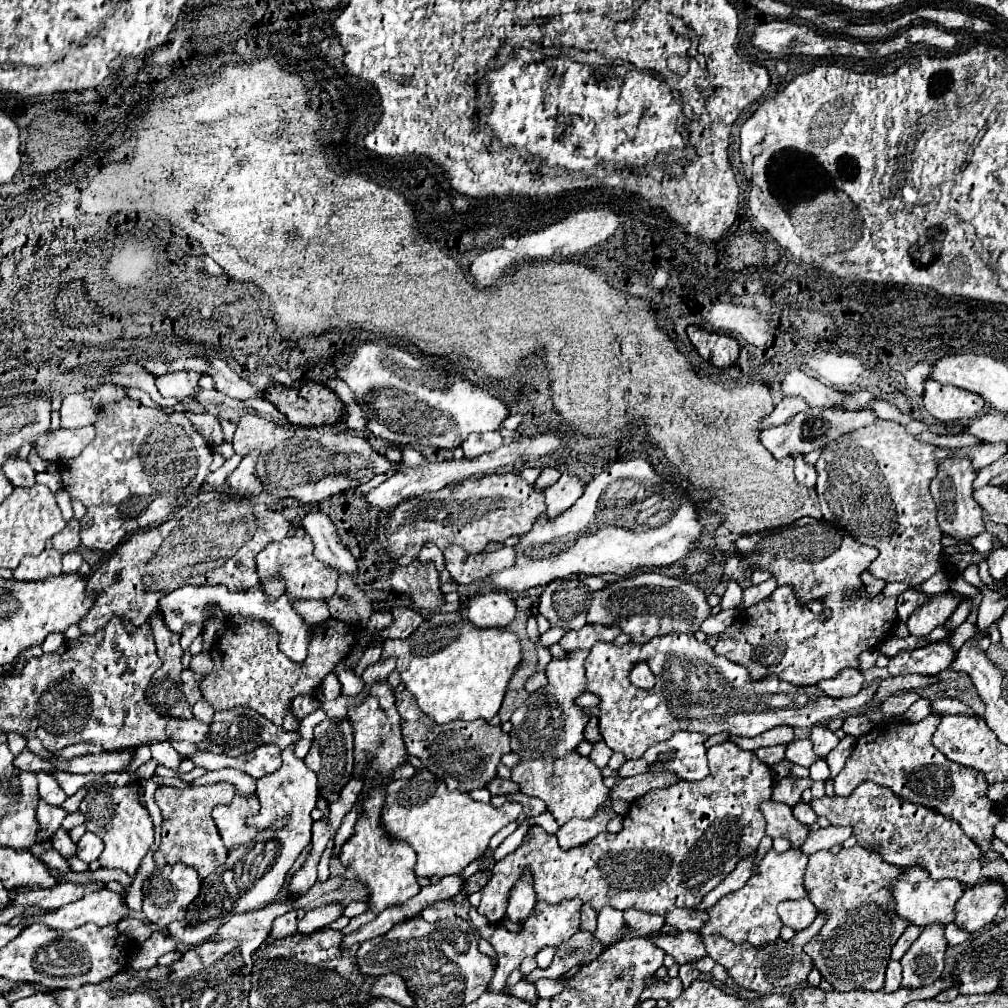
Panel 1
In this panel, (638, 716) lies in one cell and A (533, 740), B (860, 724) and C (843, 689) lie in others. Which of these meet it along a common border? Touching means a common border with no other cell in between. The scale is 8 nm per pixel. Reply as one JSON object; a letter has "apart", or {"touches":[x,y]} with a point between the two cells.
{"A":{"touches":[585,671]},"B":{"touches":[851,715]},"C":{"touches":[839,696]}}

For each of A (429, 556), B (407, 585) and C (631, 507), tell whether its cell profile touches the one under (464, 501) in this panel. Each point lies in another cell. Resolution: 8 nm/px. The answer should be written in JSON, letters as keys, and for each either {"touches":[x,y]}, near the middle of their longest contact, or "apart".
{"A":{"touches":[427,542]},"B":{"touches":[403,565]},"C":{"touches":[532,524]}}

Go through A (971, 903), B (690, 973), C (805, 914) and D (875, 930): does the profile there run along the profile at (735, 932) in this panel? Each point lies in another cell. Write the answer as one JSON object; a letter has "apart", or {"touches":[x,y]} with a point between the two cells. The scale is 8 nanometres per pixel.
{"A":"apart","B":"apart","C":{"touches":[781,902]},"D":{"touches":[803,877]}}

